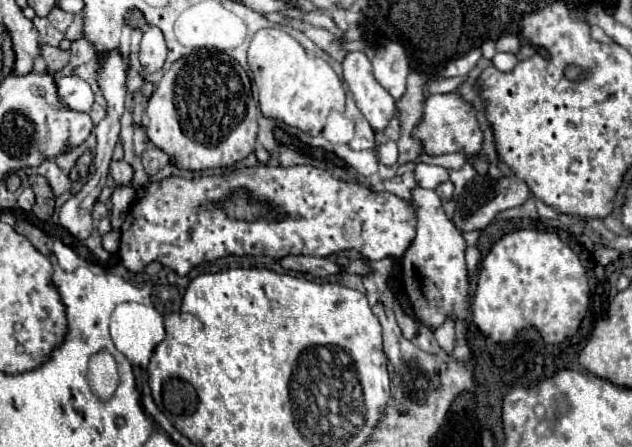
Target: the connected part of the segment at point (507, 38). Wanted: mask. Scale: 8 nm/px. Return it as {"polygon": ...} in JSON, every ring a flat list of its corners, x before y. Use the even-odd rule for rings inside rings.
{"polygon":[[504,34,504,36,496,42,496,48,498,48,500,52,512,52,512,54,516,54,518,48,520,48,520,40,518,40,518,36,514,36,514,34]]}

